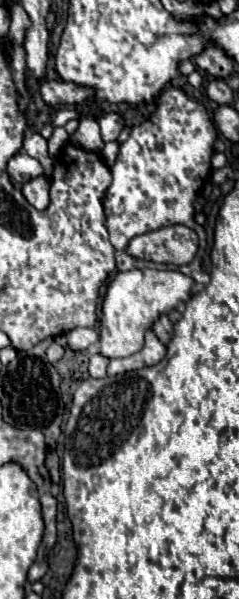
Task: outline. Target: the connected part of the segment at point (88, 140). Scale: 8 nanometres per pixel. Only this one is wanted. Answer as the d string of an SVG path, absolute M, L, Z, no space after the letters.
M82 117L78 131L70 137L76 145L90 149L90 151L102 151L104 141L100 137L100 127L94 117Z

